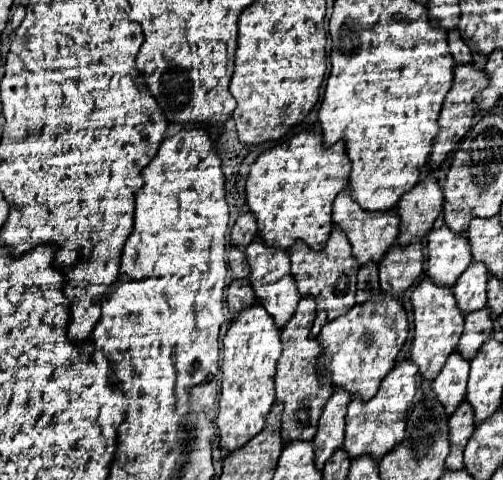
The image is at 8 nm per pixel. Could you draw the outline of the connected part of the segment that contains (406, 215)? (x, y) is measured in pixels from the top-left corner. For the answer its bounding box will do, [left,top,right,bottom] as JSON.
[396,175,442,245]

